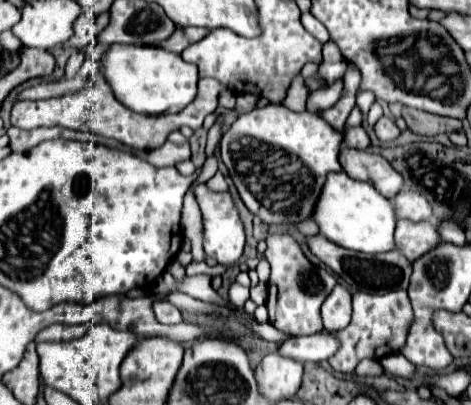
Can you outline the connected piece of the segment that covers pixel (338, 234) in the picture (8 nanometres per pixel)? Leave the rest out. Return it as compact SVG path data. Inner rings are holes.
M329 173L325 179L325 185L321 189L321 197L315 203L313 209L313 217L311 217L317 227L319 233L323 237L327 237L329 241L345 247L345 249L353 249L353 251L363 251L363 253L383 253L389 249L395 249L395 241L393 241L393 229L395 229L395 213L393 213L393 203L385 197L381 197L381 193L377 193L377 189L373 189L373 185L369 183L361 183L357 179L351 179L347 173Z

